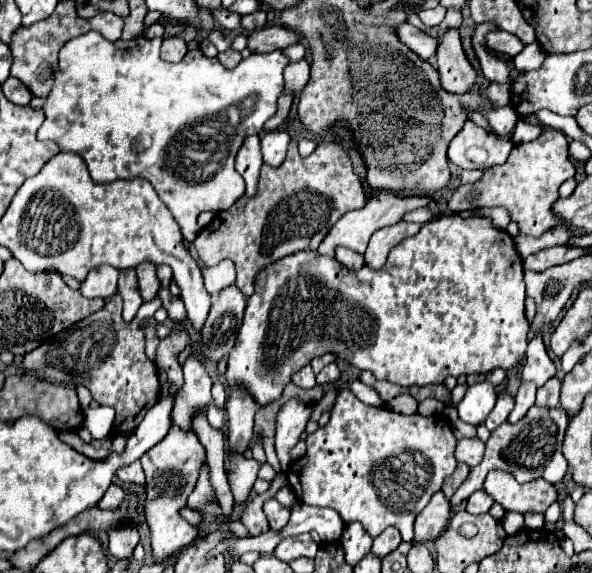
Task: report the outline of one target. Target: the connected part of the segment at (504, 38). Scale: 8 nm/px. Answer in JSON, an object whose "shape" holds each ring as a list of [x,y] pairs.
{"shape":[[[493,30],[491,34],[487,34],[487,46],[495,54],[507,54],[511,58],[523,50],[523,44],[519,42],[517,36],[509,32],[501,32],[501,30]]]}

